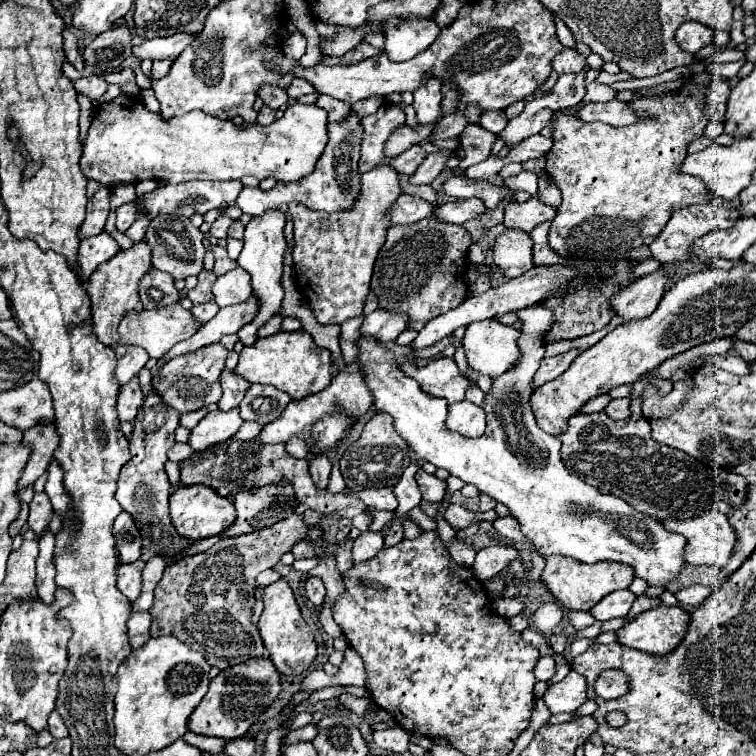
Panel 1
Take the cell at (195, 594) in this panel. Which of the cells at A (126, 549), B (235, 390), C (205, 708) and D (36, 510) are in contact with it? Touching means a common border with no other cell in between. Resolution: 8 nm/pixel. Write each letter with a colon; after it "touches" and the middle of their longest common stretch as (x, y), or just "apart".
A: apart
B: apart
C: touches (243, 662)
D: apart

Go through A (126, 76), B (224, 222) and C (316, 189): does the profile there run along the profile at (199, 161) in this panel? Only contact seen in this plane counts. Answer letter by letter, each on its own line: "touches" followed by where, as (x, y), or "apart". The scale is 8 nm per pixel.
A: touches (130, 96)
B: apart
C: touches (315, 163)

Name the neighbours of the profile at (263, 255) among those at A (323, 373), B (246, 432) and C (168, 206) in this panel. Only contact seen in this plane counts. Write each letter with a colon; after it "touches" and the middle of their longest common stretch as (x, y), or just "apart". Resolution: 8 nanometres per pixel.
A: touches (253, 343)
B: apart
C: apart

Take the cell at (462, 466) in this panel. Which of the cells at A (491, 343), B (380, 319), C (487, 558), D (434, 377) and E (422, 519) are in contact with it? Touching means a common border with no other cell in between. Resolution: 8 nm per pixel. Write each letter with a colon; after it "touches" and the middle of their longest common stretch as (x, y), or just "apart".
A: touches (517, 361)
B: touches (373, 338)
C: apart
D: touches (422, 388)
E: apart

